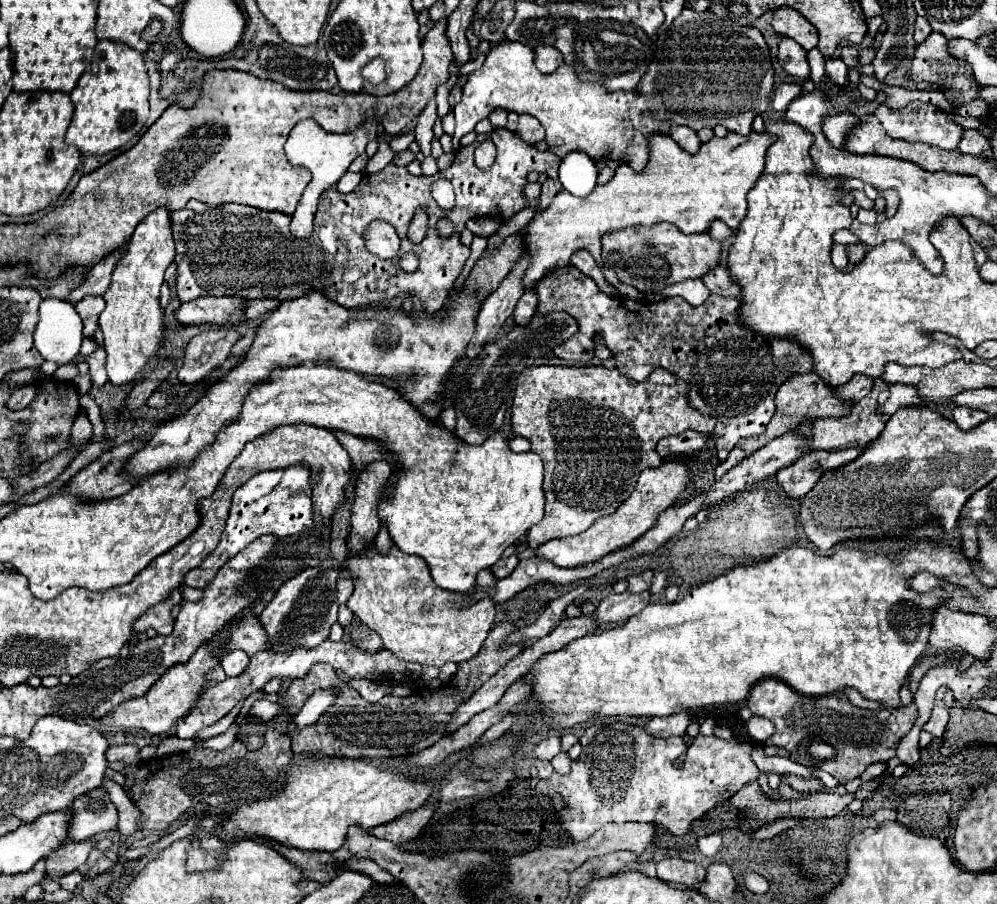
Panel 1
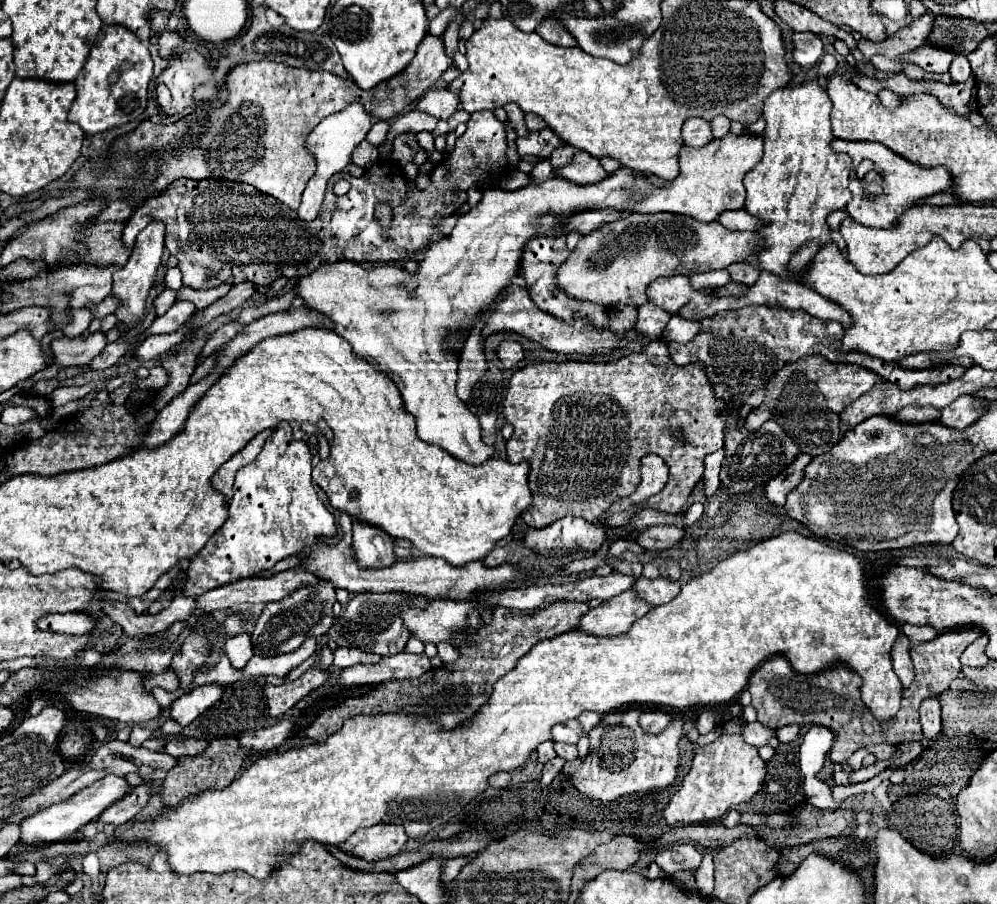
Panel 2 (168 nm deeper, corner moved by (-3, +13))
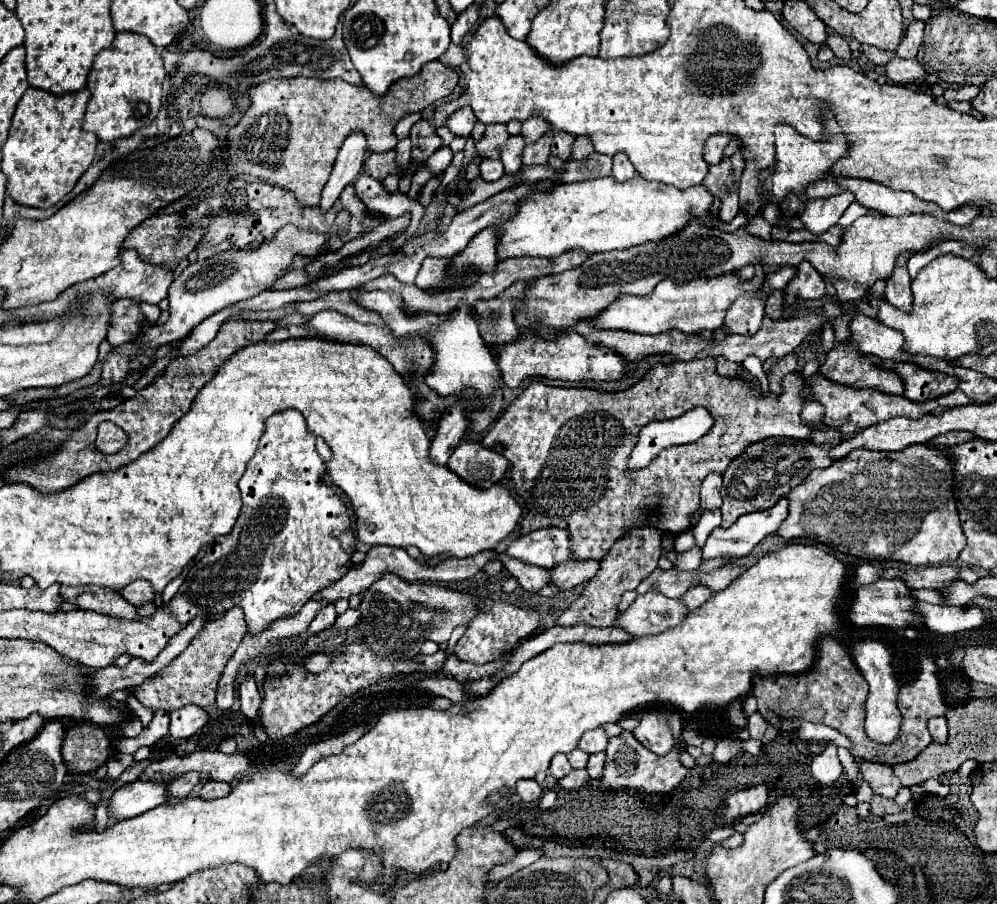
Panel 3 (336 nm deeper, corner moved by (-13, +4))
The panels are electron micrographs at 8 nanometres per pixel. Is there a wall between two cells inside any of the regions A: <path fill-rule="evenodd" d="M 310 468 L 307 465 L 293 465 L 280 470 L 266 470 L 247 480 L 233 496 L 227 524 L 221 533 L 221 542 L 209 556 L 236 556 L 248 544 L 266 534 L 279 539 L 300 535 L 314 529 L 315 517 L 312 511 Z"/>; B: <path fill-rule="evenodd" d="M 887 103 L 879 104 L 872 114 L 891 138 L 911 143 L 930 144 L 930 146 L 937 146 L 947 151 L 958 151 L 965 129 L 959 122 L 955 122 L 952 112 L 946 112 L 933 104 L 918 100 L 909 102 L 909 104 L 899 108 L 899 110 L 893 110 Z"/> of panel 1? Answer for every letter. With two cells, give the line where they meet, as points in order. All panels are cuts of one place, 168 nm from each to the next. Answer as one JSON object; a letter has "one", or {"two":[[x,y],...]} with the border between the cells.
{"A":"one","B":"one"}

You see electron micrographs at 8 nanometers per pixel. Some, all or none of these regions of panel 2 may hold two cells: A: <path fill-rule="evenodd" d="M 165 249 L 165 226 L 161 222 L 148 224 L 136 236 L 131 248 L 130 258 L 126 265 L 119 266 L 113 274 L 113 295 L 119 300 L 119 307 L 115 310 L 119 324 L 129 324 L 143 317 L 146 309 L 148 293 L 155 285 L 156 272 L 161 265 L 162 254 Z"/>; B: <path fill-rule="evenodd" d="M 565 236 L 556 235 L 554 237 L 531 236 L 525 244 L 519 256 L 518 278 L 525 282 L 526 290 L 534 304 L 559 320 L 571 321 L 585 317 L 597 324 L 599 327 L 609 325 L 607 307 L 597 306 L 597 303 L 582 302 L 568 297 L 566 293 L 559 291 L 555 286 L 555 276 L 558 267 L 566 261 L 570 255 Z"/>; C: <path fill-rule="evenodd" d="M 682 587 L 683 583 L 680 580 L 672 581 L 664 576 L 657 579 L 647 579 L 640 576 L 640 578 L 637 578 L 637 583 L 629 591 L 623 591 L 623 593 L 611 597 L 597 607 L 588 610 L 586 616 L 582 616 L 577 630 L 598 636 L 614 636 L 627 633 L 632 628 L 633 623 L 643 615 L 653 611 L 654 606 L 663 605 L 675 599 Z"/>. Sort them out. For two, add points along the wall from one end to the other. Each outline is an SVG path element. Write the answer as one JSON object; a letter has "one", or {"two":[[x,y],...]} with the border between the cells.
{"A":"one","B":"one","C":{"two":[[632,588],[648,602],[655,605]]}}

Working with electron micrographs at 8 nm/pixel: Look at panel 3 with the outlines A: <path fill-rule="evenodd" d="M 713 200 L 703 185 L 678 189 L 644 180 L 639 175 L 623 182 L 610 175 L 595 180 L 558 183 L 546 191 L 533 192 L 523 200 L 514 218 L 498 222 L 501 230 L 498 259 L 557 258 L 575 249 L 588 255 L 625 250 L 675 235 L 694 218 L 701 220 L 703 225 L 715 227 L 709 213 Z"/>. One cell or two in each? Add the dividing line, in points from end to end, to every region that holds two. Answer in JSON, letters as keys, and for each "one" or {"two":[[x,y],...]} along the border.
{"A":"one"}

